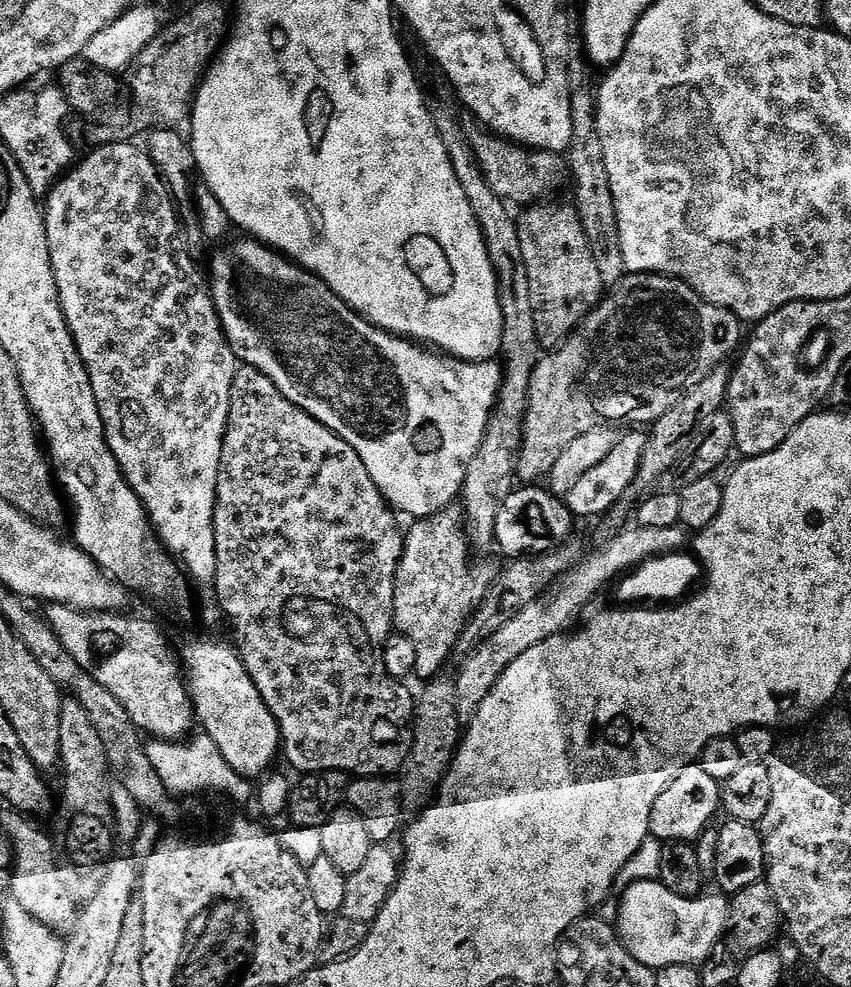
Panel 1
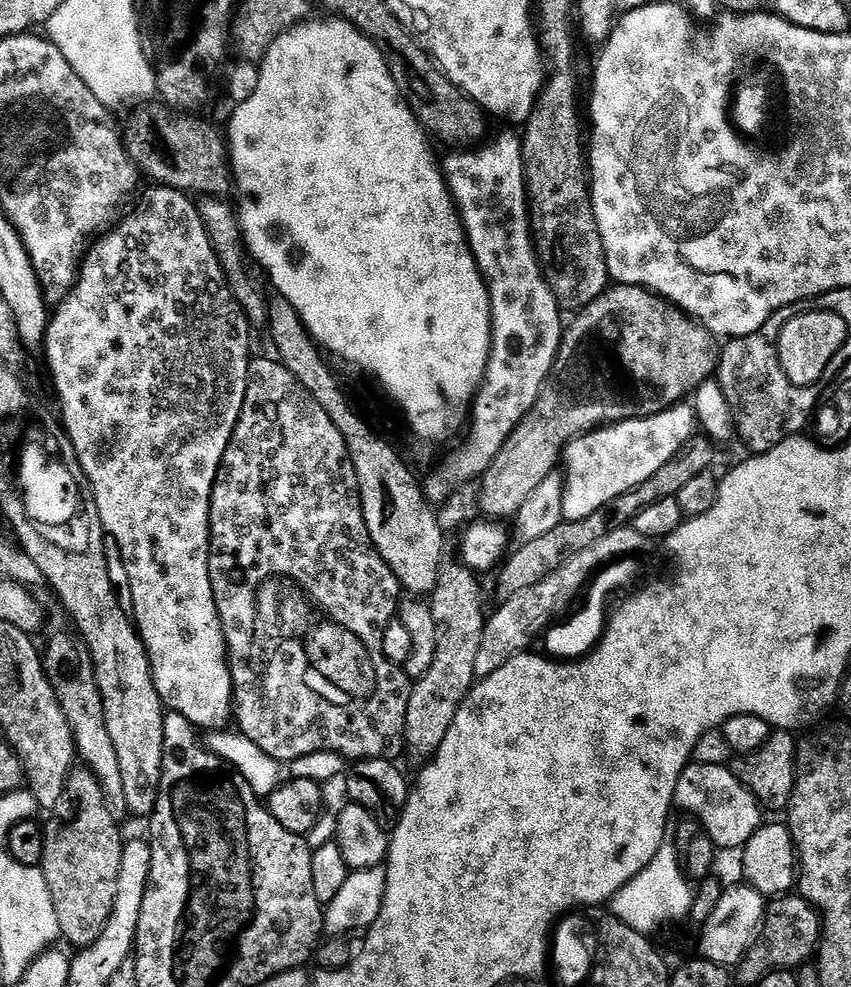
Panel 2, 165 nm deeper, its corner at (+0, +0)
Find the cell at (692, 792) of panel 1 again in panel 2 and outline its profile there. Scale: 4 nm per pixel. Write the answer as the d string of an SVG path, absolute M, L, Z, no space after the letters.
M695 762L678 778L674 789L677 809L689 812L691 819L708 833L717 849L743 849L744 843L753 836L762 823L762 809L756 799L740 784L731 767L725 765L702 765Z

